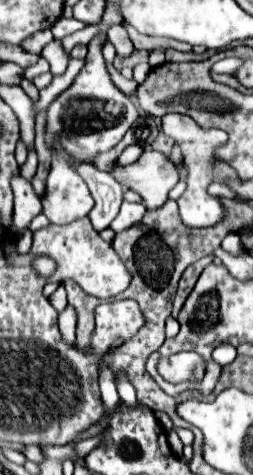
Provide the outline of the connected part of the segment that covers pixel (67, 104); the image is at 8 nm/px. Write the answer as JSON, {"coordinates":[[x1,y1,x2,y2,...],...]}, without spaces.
{"coordinates":[[104,33,92,38,88,44,84,68,74,78,72,86,66,88,46,110,46,146,52,150,52,144,56,140,66,138,64,150,76,162,94,164,94,158,100,152,112,150,122,140,126,130,138,120,136,104,112,84,104,66,102,48,106,38]]}

